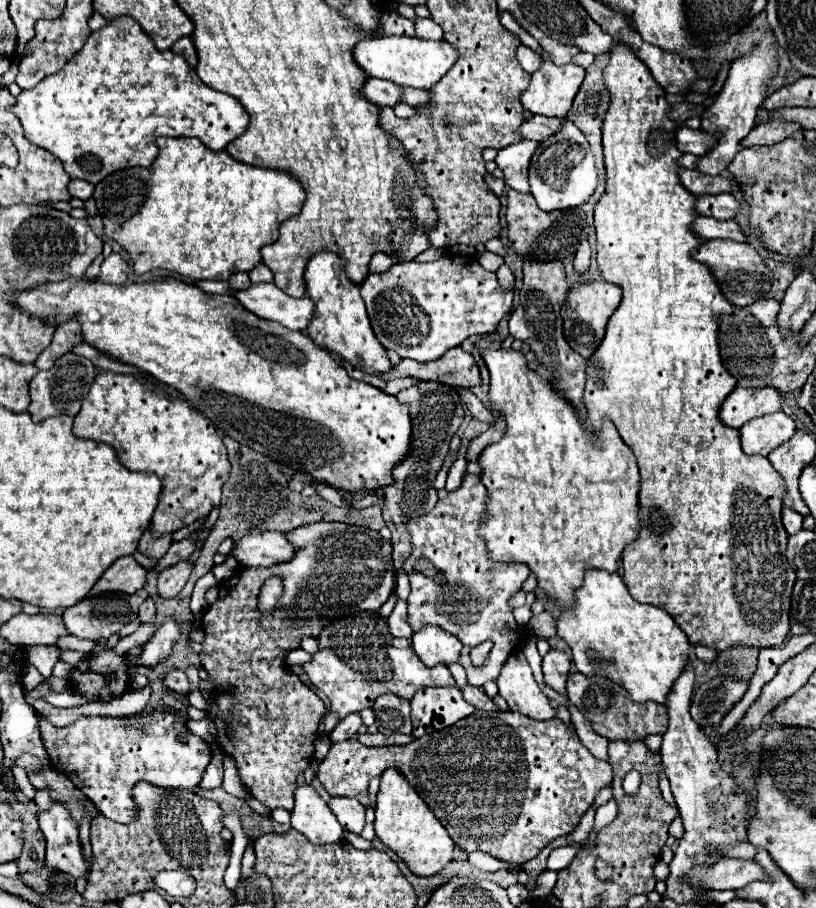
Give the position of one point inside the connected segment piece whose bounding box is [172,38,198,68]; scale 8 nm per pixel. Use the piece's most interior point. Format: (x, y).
(184, 47)

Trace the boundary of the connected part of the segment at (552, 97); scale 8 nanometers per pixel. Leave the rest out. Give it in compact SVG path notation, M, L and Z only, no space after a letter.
M542 58L540 68L532 74L530 86L520 98L524 110L564 118L584 80L584 72L586 70L574 62L556 66L554 62Z

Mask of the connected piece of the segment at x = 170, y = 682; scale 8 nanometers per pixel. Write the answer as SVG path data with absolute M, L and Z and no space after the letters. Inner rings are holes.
M178 670L170 672L170 674L164 678L164 684L166 684L170 690L174 690L174 692L182 692L182 694L188 694L188 692L190 692L190 682L188 682L186 674L184 674L184 672L178 672Z

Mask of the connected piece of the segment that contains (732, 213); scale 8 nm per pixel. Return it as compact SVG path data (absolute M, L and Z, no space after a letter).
M714 194L714 196L698 196L696 210L698 214L712 216L716 220L732 220L740 214L742 206L734 194Z

